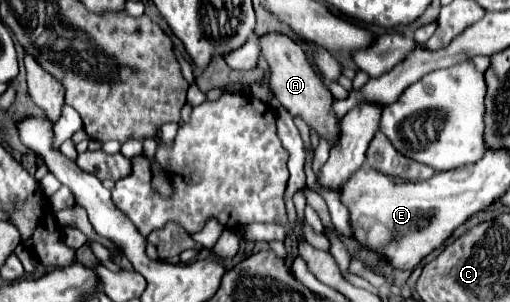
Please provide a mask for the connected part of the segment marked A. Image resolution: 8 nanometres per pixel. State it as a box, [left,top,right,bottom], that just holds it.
[261,33,339,147]

